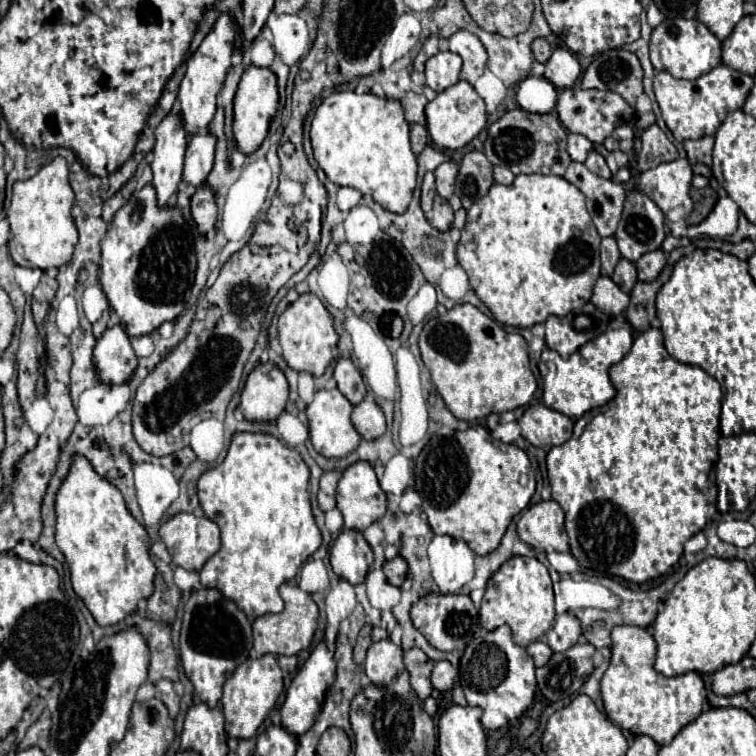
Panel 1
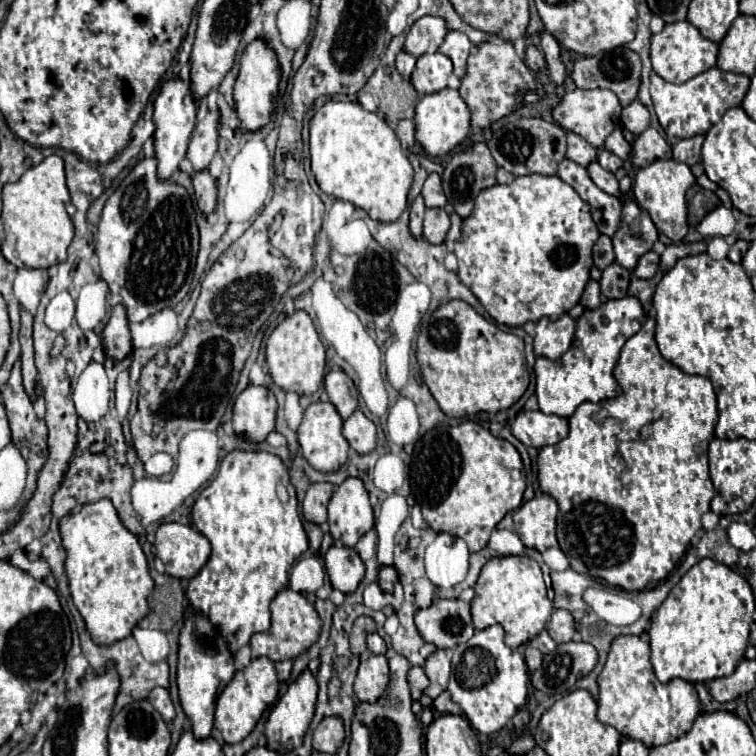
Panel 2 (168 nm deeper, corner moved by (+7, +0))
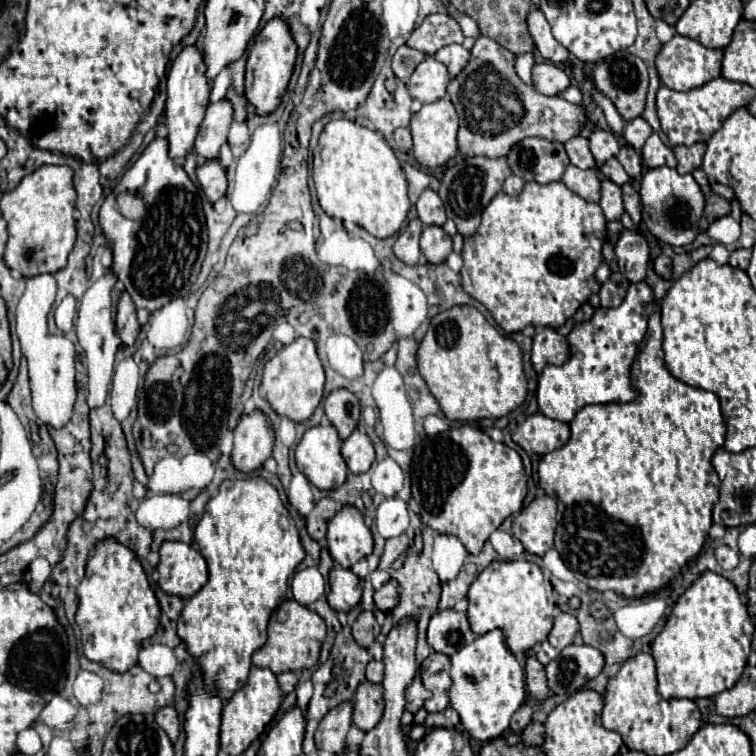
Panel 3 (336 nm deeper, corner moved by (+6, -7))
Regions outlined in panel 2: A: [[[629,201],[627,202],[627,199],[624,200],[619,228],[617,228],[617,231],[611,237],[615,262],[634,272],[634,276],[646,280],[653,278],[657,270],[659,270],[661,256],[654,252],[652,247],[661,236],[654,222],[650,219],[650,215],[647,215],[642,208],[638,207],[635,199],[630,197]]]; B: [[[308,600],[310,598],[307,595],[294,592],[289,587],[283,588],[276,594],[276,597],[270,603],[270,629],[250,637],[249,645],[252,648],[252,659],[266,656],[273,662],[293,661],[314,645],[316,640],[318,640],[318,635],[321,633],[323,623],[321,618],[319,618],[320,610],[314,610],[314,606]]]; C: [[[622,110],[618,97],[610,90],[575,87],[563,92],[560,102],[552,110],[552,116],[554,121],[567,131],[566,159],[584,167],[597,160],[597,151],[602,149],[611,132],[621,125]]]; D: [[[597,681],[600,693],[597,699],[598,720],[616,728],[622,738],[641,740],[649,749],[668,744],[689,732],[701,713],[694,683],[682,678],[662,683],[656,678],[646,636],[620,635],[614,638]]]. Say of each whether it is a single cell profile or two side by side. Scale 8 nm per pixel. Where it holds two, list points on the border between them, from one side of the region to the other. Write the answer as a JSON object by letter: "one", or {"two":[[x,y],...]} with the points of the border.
{"A":{"two":[[651,250],[648,250],[631,270]]},"B":"one","C":{"two":[[567,132],[573,131],[581,135],[597,150]]},"D":"one"}

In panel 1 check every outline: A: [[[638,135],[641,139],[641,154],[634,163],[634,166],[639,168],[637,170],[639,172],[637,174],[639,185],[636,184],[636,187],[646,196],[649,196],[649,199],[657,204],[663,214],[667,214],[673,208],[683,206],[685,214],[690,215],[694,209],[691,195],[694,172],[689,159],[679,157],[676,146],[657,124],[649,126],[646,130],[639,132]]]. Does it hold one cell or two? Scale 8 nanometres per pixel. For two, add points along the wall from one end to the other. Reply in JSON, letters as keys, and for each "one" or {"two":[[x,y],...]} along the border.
{"A":{"two":[[678,157],[668,162],[659,163],[639,173]]}}

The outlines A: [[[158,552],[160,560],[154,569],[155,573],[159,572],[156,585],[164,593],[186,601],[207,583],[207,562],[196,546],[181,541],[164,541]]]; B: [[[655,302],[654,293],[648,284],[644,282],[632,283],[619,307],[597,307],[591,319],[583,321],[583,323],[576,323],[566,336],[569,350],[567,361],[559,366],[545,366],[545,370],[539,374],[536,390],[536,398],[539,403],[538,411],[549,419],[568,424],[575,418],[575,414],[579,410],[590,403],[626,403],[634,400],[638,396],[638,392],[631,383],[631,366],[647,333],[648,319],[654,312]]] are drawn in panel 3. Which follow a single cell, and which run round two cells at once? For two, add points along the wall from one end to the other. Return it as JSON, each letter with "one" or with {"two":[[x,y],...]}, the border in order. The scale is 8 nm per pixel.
{"A":"one","B":"one"}

